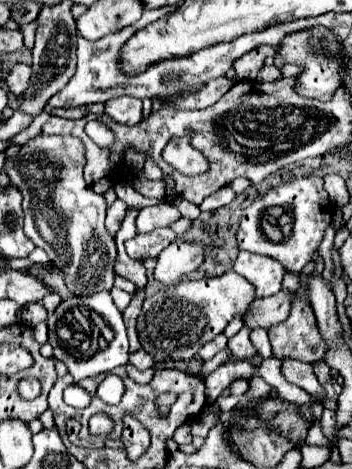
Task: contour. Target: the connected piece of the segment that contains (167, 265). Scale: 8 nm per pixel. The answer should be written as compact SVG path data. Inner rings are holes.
M185 240L185 242L173 242L167 246L159 258L155 268L155 278L159 278L161 284L173 286L179 280L187 278L189 272L197 270L205 260L205 248L197 240Z

